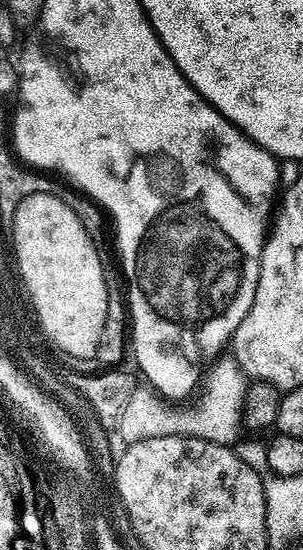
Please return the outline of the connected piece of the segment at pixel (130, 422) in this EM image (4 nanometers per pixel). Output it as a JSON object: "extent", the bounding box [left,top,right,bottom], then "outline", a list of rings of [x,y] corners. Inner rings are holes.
{"extent":[119,356,247,446],"outline":[[[218,356],[212,364],[200,382],[194,405],[170,403],[156,389],[138,387],[127,402],[127,411],[123,411],[125,431],[119,435],[120,440],[137,441],[137,433],[157,433],[160,437],[177,433],[181,437],[201,437],[204,441],[232,446],[242,436],[247,378],[232,356]]]}

